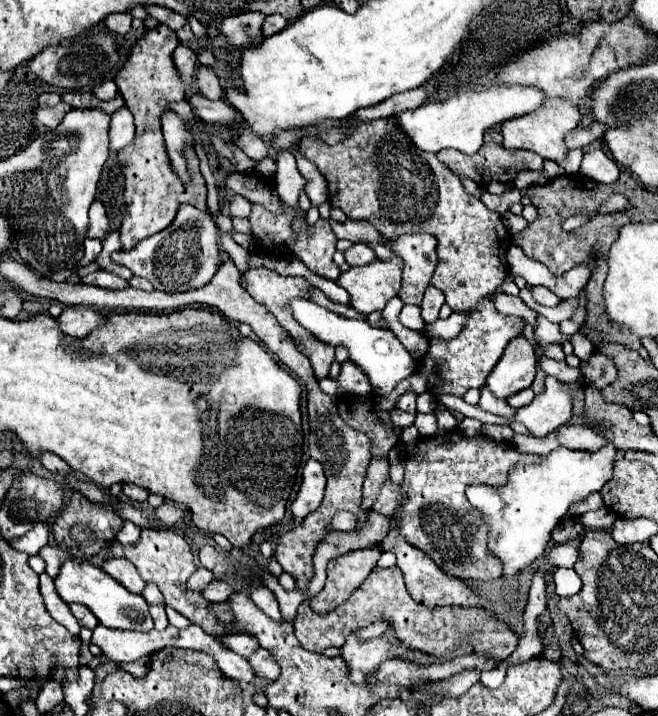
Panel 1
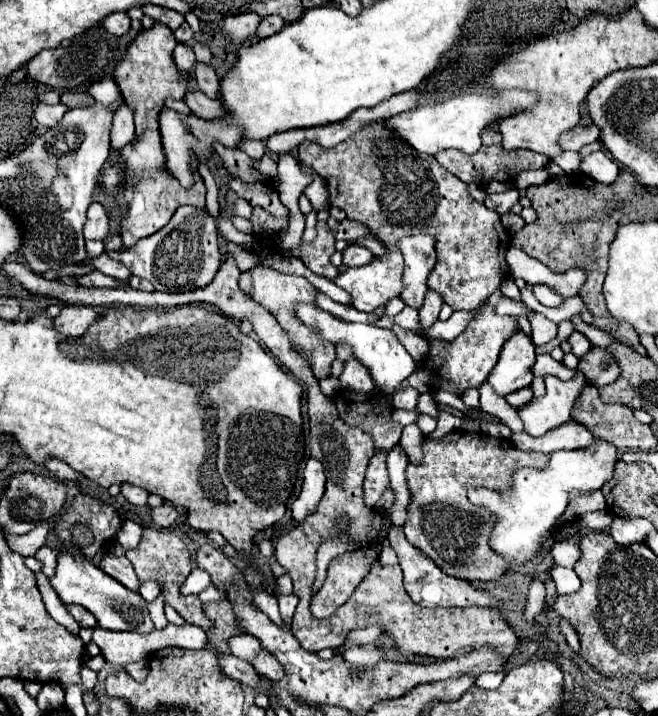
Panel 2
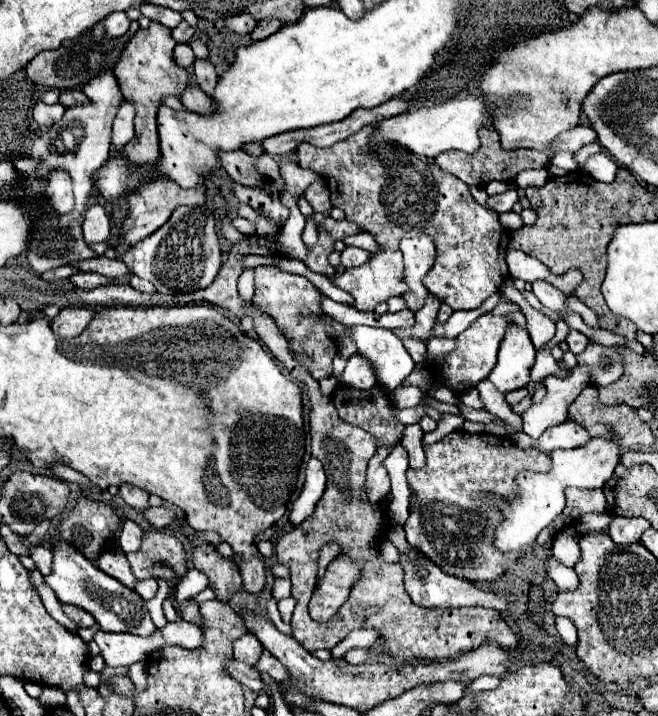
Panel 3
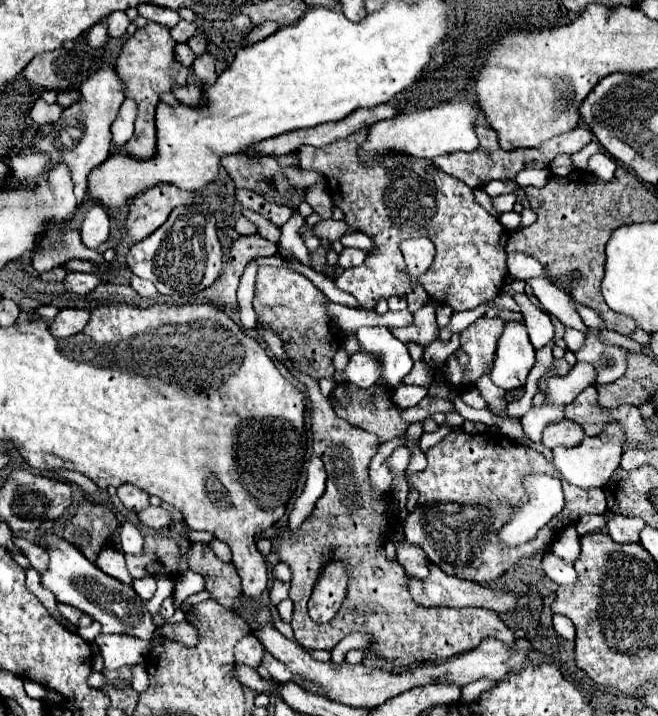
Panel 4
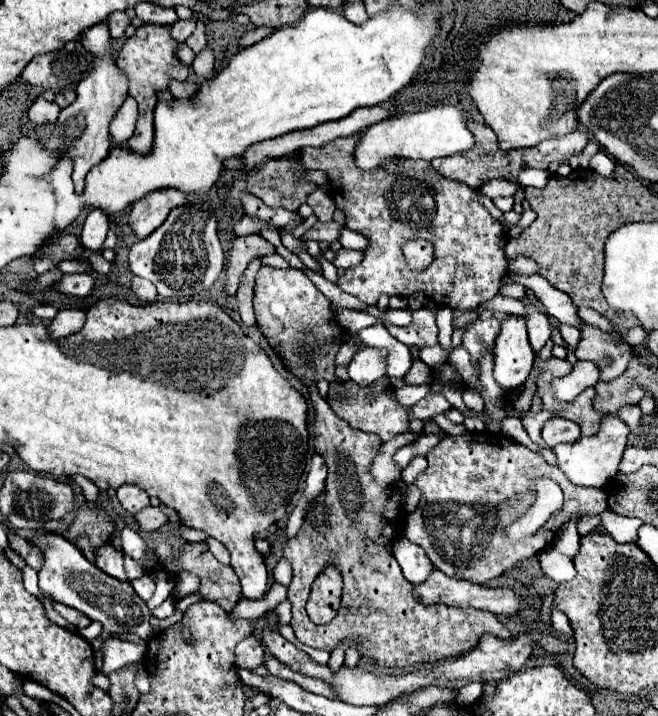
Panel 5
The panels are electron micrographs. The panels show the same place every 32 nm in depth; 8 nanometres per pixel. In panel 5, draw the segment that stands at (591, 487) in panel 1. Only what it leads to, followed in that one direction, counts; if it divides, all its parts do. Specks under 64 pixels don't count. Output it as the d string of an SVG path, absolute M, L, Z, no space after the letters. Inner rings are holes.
M606 414L604 420L600 422L598 434L594 434L590 438L580 438L572 444L558 444L554 448L560 470L578 486L604 488L614 478L614 474L618 472L618 464L620 464L624 448L628 444L628 432L630 430L628 430L624 420L620 420L616 414L614 416ZM548 478L534 480L534 488L536 488L534 504L528 508L524 516L518 518L518 522L506 528L506 534L510 536L510 540L522 540L524 536L534 534L538 528L546 524L546 520L556 510L562 508L562 490L554 480L548 480Z

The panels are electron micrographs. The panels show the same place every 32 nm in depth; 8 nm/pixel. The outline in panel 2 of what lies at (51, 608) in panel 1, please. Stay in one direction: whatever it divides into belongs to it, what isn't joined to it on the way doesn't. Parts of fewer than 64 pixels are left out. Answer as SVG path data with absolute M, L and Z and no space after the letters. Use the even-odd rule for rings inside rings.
M36 572L36 586L38 586L40 594L42 594L42 600L44 600L44 604L46 604L48 614L50 614L58 624L62 624L68 632L78 634L80 626L76 624L76 620L72 620L72 616L68 616L68 612L66 612L62 600L56 596L56 592L52 592L52 588L50 588L50 584L48 584L48 578L46 578L42 572Z

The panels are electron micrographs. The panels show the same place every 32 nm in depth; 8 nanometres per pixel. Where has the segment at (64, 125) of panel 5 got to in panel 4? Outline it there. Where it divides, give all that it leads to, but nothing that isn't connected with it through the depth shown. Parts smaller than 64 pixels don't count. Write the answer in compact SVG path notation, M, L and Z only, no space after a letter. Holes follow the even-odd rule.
M96 24L94 28L88 30L86 44L92 46L94 50L102 50L106 46L106 42L108 42L108 30L106 30L104 24ZM98 64L98 70L80 84L78 92L80 92L80 100L62 112L60 120L54 124L52 132L46 138L36 140L36 148L40 152L46 152L52 158L52 162L66 162L70 166L76 198L82 200L88 188L88 180L86 180L88 174L96 166L100 166L110 154L110 140L112 140L110 124L114 122L126 96L124 96L124 80L110 64Z

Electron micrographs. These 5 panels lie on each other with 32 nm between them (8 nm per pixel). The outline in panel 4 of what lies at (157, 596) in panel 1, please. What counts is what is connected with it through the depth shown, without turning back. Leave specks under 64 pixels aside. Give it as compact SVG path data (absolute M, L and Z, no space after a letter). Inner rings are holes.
M142 578L142 580L134 580L132 588L136 590L136 594L142 598L142 600L150 600L156 592L156 580L154 578Z

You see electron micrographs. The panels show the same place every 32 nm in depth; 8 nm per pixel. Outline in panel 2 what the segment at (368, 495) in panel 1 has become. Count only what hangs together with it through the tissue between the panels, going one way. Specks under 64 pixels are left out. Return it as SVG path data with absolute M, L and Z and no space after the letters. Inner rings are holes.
M378 450L366 470L366 482L364 482L364 500L368 506L374 506L384 490L388 488L388 472L384 472L384 460L386 460L386 450Z

